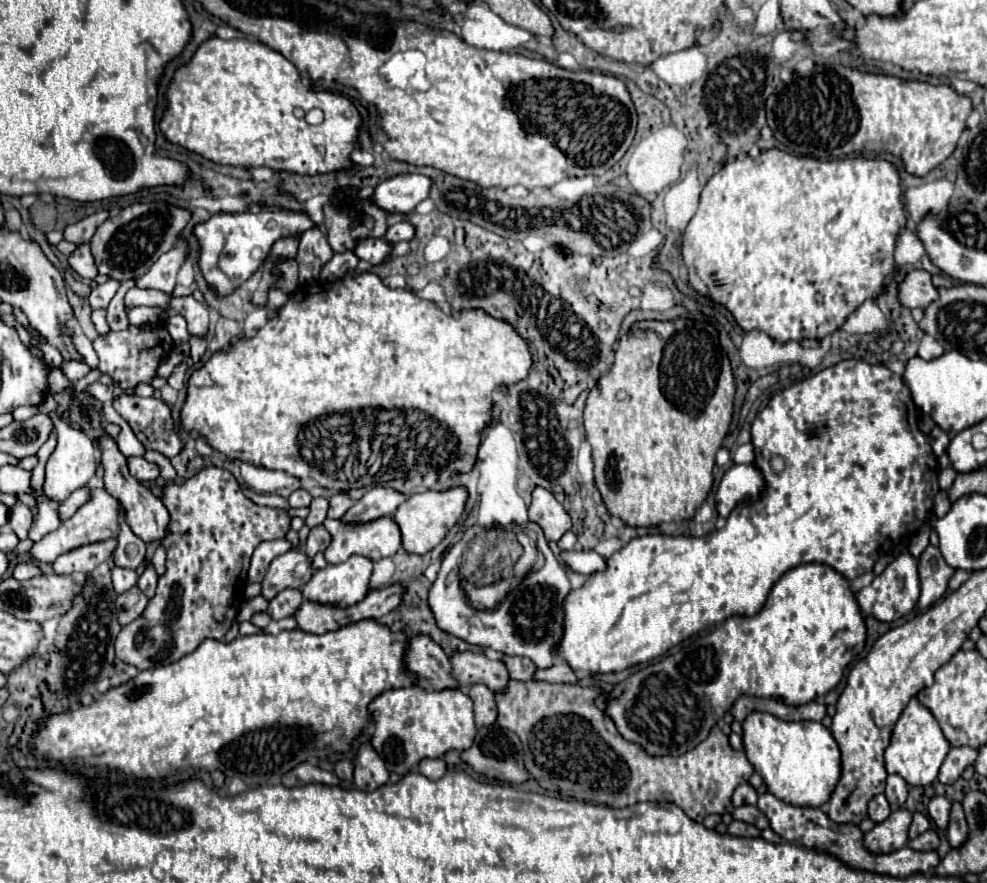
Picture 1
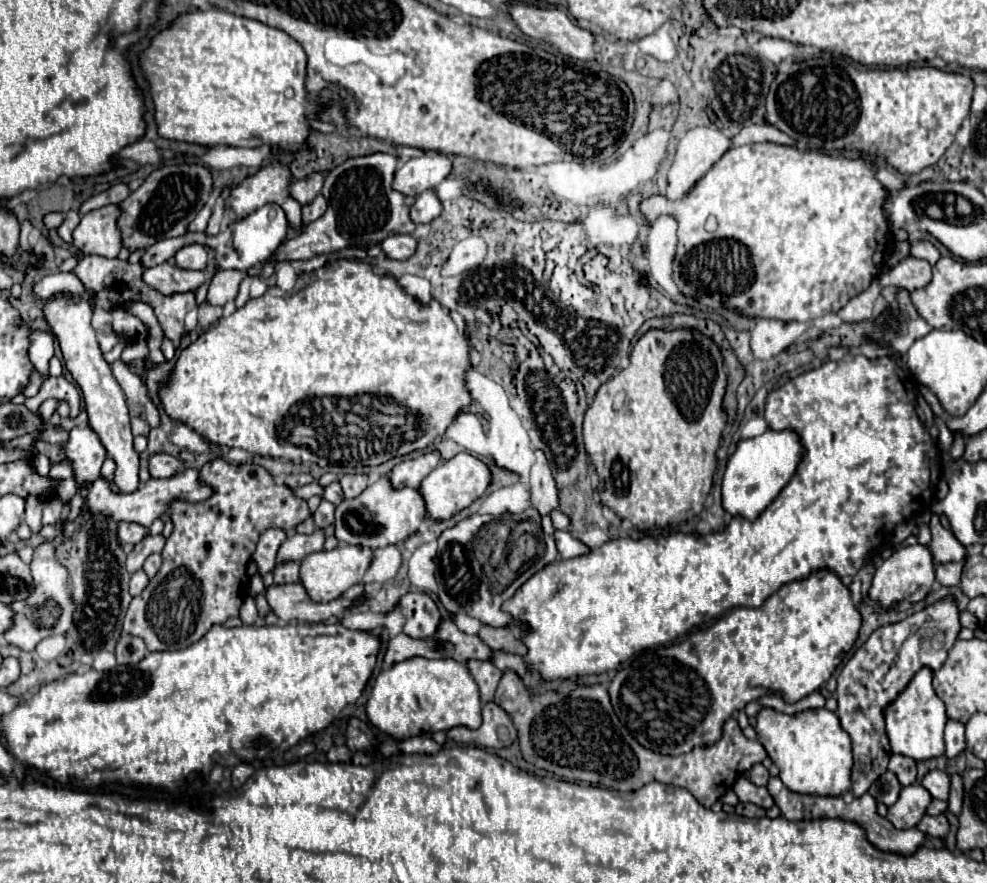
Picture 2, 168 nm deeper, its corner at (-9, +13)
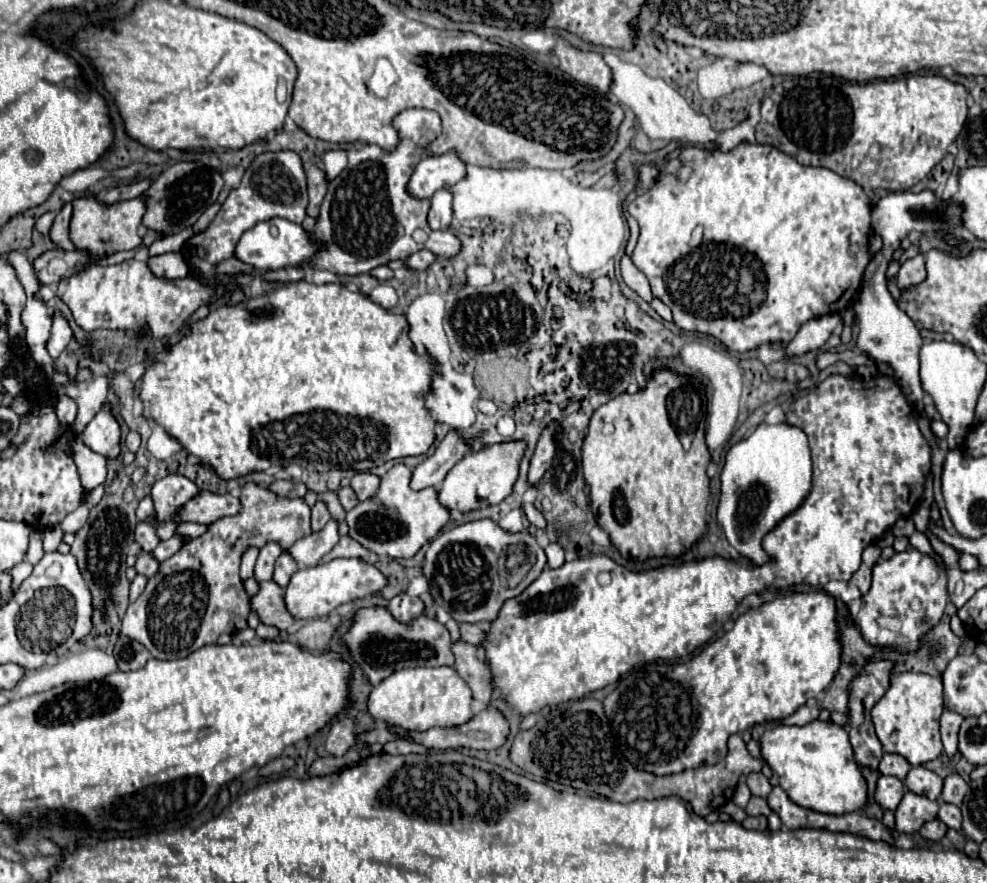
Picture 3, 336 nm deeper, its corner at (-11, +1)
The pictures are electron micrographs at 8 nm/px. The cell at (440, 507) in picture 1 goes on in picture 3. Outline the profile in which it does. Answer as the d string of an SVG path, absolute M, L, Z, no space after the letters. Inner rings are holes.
M508 440L500 444L492 444L480 450L468 452L446 476L438 498L448 510L478 510L484 506L492 506L502 502L510 492L518 478L520 460L526 452L524 440Z

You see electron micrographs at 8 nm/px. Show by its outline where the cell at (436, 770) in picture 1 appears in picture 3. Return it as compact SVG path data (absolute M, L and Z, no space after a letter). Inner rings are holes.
M392 740L384 744L384 752L386 754L424 754L428 752L422 744L416 742L408 742L408 740Z

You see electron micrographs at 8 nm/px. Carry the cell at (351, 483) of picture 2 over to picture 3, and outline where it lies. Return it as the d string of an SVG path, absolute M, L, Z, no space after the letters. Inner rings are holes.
M356 472L356 474L352 476L352 488L354 488L354 492L356 492L356 496L358 496L360 502L372 498L372 496L376 494L378 486L380 486L380 478L378 478L376 474Z

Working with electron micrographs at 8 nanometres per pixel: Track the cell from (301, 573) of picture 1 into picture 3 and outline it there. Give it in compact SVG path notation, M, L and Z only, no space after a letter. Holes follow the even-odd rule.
M328 520L328 524L320 532L312 532L310 536L300 538L288 552L302 566L316 566L322 560L322 556L334 548L338 540L340 540L338 522Z

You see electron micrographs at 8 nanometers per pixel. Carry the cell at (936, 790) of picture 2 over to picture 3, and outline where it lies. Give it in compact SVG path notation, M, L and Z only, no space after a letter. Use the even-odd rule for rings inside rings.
M912 766L904 784L914 794L928 796L930 800L938 800L940 792L942 792L942 778L924 766Z

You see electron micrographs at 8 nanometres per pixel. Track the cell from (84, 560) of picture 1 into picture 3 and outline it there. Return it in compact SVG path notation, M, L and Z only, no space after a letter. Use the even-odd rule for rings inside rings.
M140 522L136 526L134 538L140 544L140 548L146 550L146 552L152 552L160 544L160 538L156 536L156 528L152 524L148 524L148 522Z

